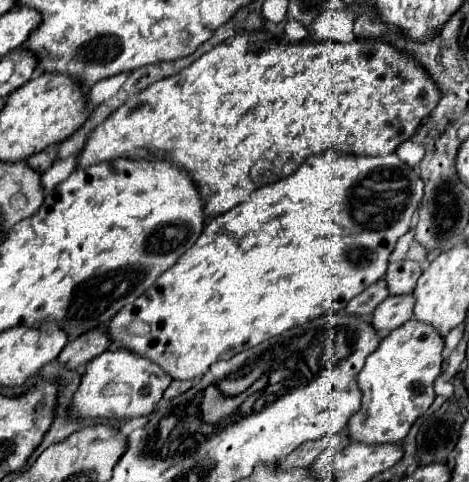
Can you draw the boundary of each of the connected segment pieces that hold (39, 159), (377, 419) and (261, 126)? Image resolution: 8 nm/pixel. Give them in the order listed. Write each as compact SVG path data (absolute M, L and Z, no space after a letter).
M50 146L48 150L44 150L44 152L34 154L32 158L28 158L28 164L32 168L38 168L40 172L44 172L44 170L48 170L54 164L56 158L58 158L58 146Z
M414 318L382 338L380 346L366 358L366 366L358 374L362 408L348 422L354 442L384 444L406 438L412 424L436 398L434 380L442 372L442 348L444 338L438 336L430 324L422 324Z
M256 30L256 32L248 32L248 34L240 34L240 36L224 40L222 44L214 46L210 52L202 54L196 62L192 62L182 72L178 72L170 78L162 78L162 80L150 84L148 88L144 88L140 94L132 96L104 124L100 124L90 134L86 146L80 152L78 166L88 168L92 164L106 162L106 160L148 158L148 156L162 156L162 152L166 152L166 158L170 158L176 164L182 164L190 172L190 178L196 182L196 186L202 192L202 198L206 202L206 206L204 206L206 216L216 216L216 214L224 214L226 210L246 202L256 188L290 176L310 154L322 154L326 148L336 148L340 152L360 154L360 156L362 154L366 154L366 156L392 154L398 148L398 144L410 140L416 134L422 120L430 116L430 112L436 108L440 98L442 98L442 92L440 92L440 88L436 88L434 80L430 80L430 74L426 72L426 68L422 68L414 58L410 60L410 54L396 50L392 44L388 44L384 40L354 40L350 44L342 44L336 40L326 40L326 42L300 40L300 42L292 42L292 44L282 44L270 32Z

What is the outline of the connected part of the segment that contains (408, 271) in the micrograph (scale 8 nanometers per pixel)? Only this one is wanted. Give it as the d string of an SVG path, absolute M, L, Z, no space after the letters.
M404 260L404 262L390 264L384 278L388 282L390 294L406 294L406 292L412 292L416 288L420 274L422 274L422 268L418 262Z

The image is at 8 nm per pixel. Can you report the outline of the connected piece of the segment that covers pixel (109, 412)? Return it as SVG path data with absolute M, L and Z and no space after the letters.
M110 348L96 356L92 362L88 362L80 388L74 394L70 414L74 418L106 418L106 420L150 416L158 400L162 398L164 390L170 386L170 382L172 382L170 376L166 376L166 372L158 368L158 364L152 364L152 360L146 360L144 356L138 356L128 348Z

